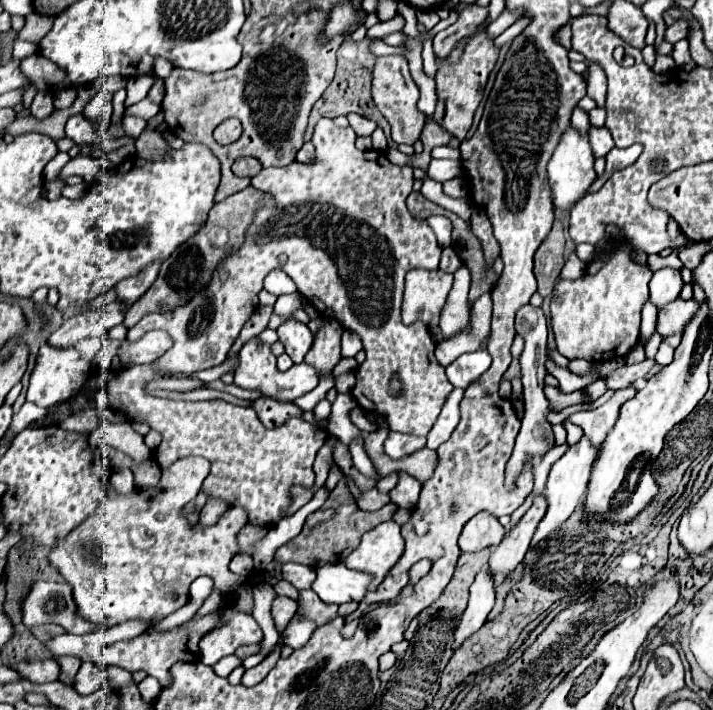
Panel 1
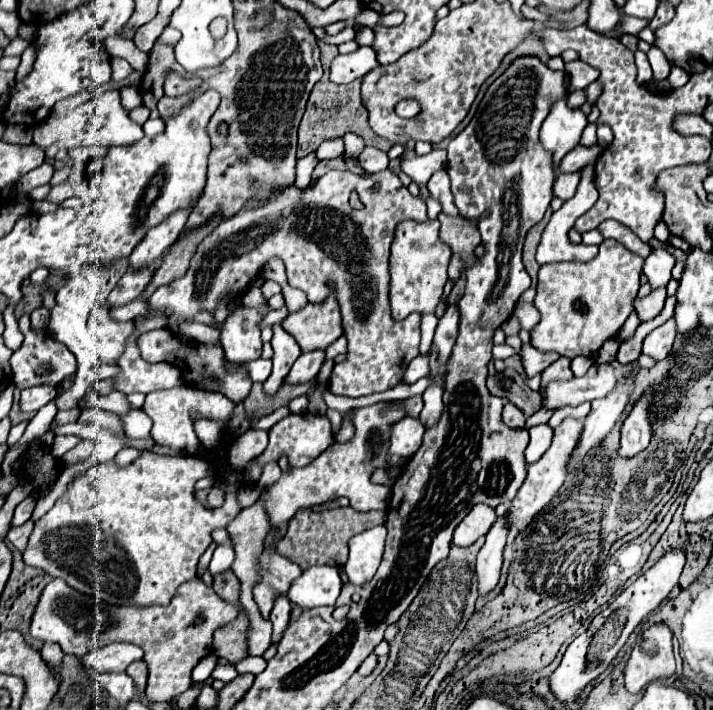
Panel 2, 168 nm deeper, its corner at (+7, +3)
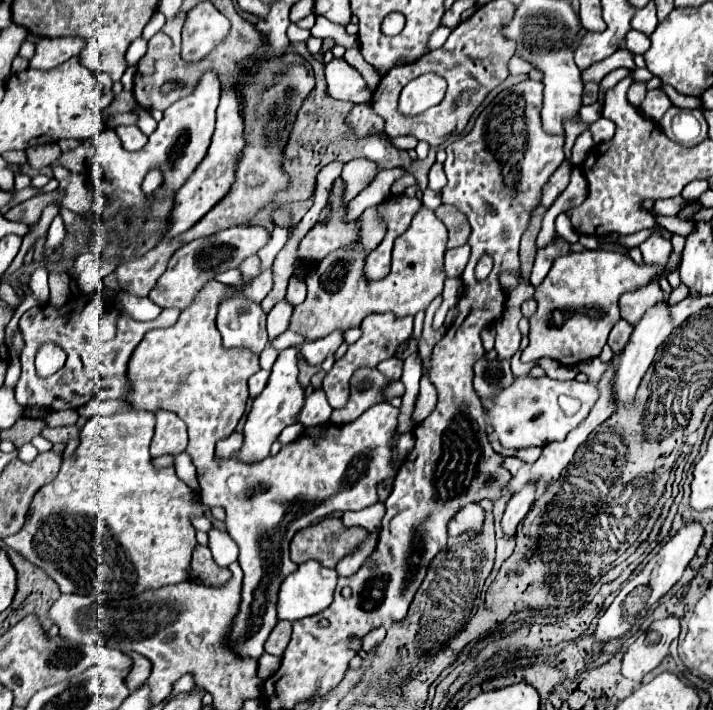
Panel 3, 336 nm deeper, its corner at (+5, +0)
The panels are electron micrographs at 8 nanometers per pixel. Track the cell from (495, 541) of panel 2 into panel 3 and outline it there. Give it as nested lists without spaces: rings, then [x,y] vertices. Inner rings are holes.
[[[524,485],[520,493],[516,493],[508,505],[506,505],[506,511],[504,511],[504,517],[502,517],[502,531],[504,531],[504,537],[512,539],[516,535],[516,527],[520,523],[520,519],[524,519],[526,511],[532,507],[532,503],[536,501],[536,485]]]

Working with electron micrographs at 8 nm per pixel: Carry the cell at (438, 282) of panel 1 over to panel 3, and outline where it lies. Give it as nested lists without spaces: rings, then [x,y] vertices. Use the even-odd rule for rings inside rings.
[[[376,207],[366,209],[362,217],[364,217],[362,233],[360,233],[362,245],[328,255],[306,277],[308,295],[304,303],[294,307],[288,325],[288,329],[302,335],[304,341],[320,339],[324,335],[330,335],[332,331],[348,331],[350,327],[358,327],[366,315],[376,311],[380,313],[390,311],[396,317],[416,315],[418,311],[424,311],[442,293],[446,279],[444,253],[448,243],[448,231],[436,219],[434,211],[422,207],[416,213],[408,231],[404,231],[404,235],[400,235],[394,241],[390,273],[382,281],[372,281],[372,283],[368,283],[362,277],[364,255],[382,241],[386,229],[380,217],[376,215]]]

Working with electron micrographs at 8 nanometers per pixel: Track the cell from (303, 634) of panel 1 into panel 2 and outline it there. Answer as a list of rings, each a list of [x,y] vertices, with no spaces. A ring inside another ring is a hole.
[[[247,656],[239,663],[235,664],[239,674],[251,673],[258,675],[263,672],[267,666],[267,661],[262,656]]]

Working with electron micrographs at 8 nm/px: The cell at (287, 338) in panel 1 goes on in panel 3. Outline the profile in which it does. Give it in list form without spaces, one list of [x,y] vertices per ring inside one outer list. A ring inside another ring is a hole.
[[[286,347],[278,353],[278,359],[272,367],[272,375],[268,379],[268,385],[264,391],[254,399],[252,409],[248,413],[248,421],[244,425],[244,445],[236,459],[244,463],[254,463],[270,455],[272,443],[278,439],[280,431],[286,425],[292,425],[304,405],[304,389],[298,383],[298,349]]]

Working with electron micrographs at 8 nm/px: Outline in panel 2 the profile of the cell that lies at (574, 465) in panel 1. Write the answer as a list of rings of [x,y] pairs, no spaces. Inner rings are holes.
[[[634,362],[634,370],[632,376],[626,380],[618,380],[618,384],[614,386],[612,392],[608,392],[604,398],[598,398],[592,402],[592,410],[584,420],[584,430],[580,436],[580,444],[572,454],[570,460],[570,470],[576,468],[578,462],[582,462],[582,458],[596,448],[598,444],[602,444],[604,436],[614,428],[614,424],[618,422],[620,414],[624,412],[626,404],[628,404],[628,396],[630,396],[630,388],[632,388],[632,378],[638,372],[638,362]]]

